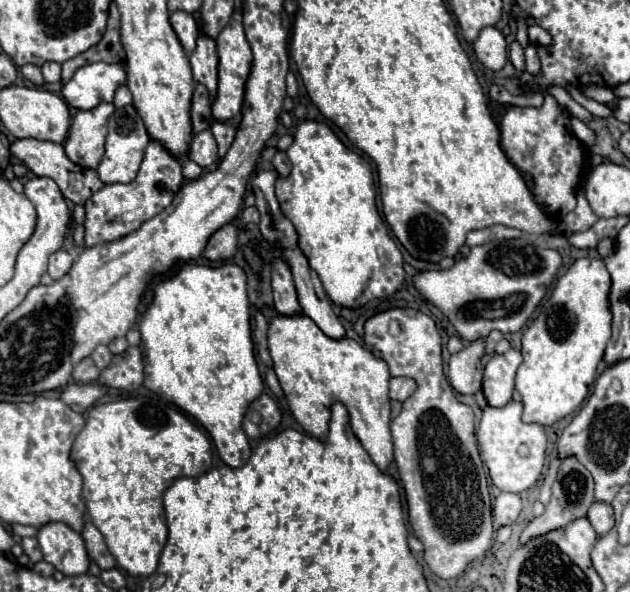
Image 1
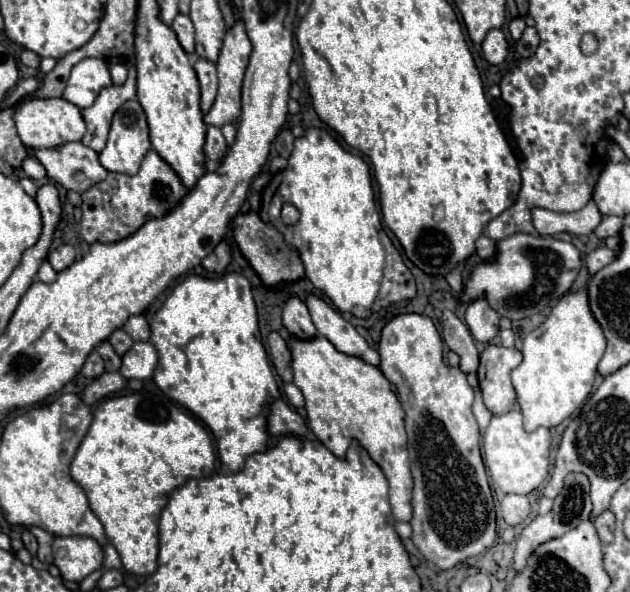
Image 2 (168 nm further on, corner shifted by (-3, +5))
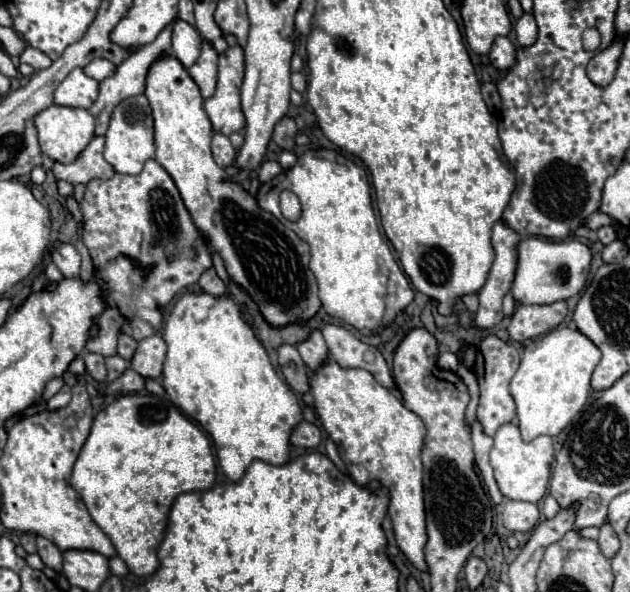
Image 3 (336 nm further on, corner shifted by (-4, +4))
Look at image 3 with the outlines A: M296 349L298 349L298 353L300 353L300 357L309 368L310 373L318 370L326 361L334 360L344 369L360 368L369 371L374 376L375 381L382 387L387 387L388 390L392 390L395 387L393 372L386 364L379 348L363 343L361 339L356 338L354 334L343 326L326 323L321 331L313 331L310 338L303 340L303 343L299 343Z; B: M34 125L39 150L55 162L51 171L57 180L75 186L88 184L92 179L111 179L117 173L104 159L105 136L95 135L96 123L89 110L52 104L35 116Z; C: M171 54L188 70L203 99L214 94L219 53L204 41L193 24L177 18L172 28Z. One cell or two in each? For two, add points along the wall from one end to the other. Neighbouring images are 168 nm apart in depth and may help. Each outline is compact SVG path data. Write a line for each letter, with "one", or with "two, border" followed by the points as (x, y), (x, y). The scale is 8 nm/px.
A: two, border (321, 331), (325, 345), (331, 359)
B: two, border (95, 135), (72, 162), (55, 162)
C: two, border (202, 39), (200, 54), (188, 69)

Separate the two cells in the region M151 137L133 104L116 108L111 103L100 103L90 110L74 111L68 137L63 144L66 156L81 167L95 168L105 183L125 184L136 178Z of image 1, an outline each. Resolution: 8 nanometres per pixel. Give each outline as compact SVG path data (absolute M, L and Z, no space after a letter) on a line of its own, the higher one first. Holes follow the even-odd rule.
M100 103L90 110L74 111L68 137L63 144L66 156L81 167L98 167L105 152L107 125L116 106Z
M133 104L116 108L109 118L107 130L105 152L98 167L95 168L95 172L105 184L131 183L136 178L146 147L151 142L151 137L146 132L142 117L133 107Z

